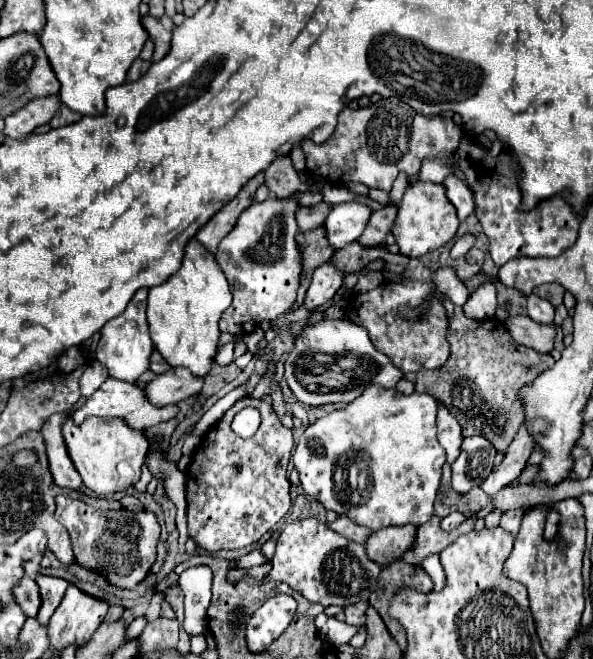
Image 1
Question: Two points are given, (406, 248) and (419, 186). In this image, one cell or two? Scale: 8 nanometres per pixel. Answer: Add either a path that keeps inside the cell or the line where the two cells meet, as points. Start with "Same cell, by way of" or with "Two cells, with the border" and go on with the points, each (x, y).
Same cell, by way of (405, 229)

